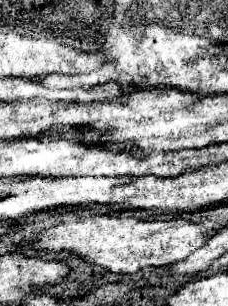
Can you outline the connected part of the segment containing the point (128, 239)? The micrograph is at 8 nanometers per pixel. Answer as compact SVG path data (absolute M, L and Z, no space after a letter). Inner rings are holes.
M66 215L60 223L40 231L32 237L34 245L42 251L70 251L76 255L88 257L90 263L96 263L114 273L136 273L142 267L166 267L170 263L186 259L198 247L206 243L198 223L188 219L170 219L170 221L142 221L142 219L120 219L116 215Z

